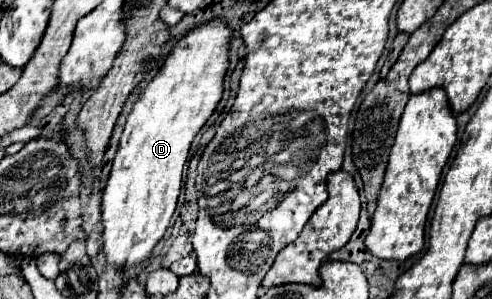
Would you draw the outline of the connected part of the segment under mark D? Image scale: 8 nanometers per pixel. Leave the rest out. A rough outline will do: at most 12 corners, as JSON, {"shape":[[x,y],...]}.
{"shape":[[191,29],[133,105],[103,189],[107,265],[163,239],[231,31]]}

